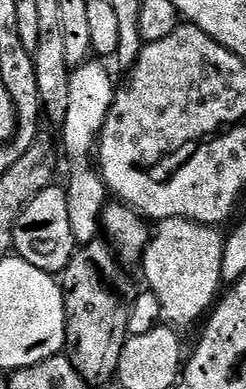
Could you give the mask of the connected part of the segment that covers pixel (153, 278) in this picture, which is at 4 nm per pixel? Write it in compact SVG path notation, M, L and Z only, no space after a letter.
M170 218L161 220L158 224L158 232L153 232L144 251L144 258L141 260L141 268L144 267L144 275L149 290L153 291L159 299L161 316L173 326L183 327L200 317L201 319L211 310L215 304L216 295L223 275L221 273L222 261L224 260L223 234L211 224L194 222L192 219Z

